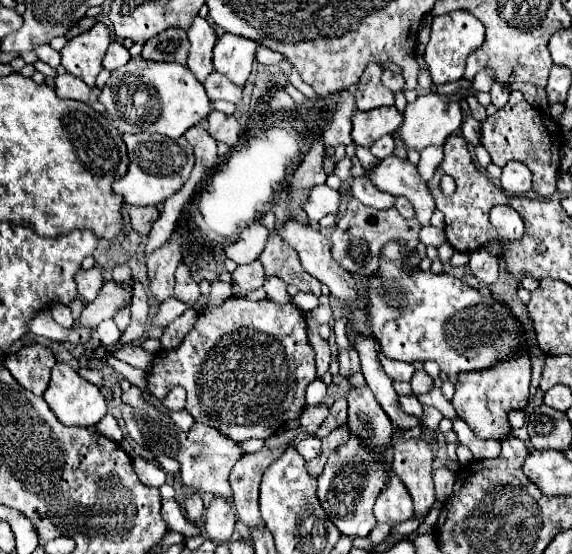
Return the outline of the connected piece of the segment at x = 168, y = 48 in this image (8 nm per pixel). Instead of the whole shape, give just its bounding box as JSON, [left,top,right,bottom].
[141,28,189,64]

